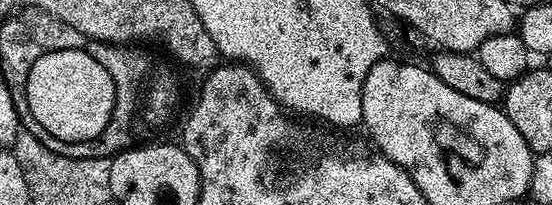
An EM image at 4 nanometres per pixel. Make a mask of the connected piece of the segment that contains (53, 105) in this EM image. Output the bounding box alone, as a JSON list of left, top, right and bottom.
[26,47,115,142]

